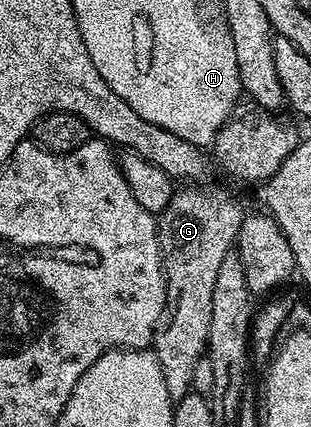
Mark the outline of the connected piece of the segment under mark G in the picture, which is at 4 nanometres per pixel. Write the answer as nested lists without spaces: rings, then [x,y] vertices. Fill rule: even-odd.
[[[197,184],[190,190],[178,189],[169,202],[169,206],[157,218],[157,239],[161,249],[161,269],[165,272],[165,296],[167,299],[167,321],[153,335],[152,351],[157,355],[159,368],[163,368],[163,380],[167,383],[167,392],[176,400],[193,389],[195,364],[206,357],[211,328],[211,295],[215,289],[215,276],[223,256],[227,256],[235,246],[237,233],[241,227],[243,210],[225,190],[200,190]]]

